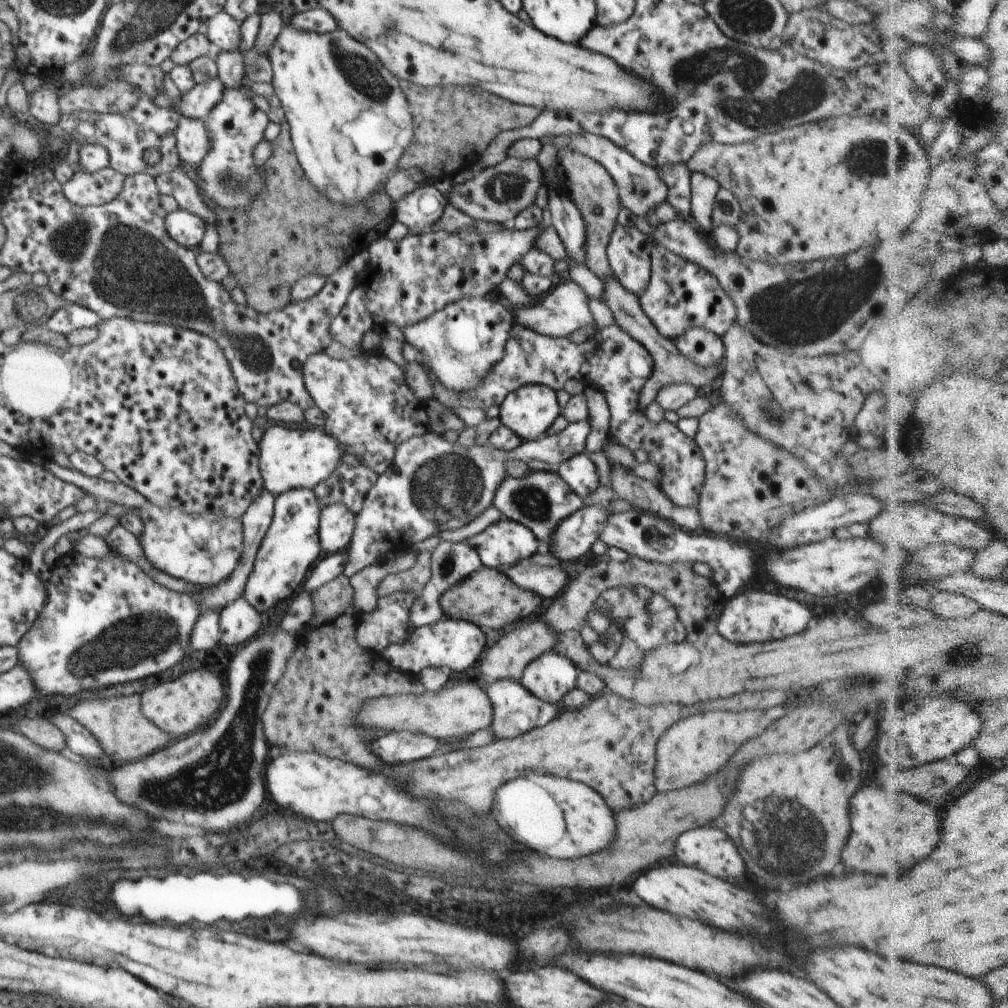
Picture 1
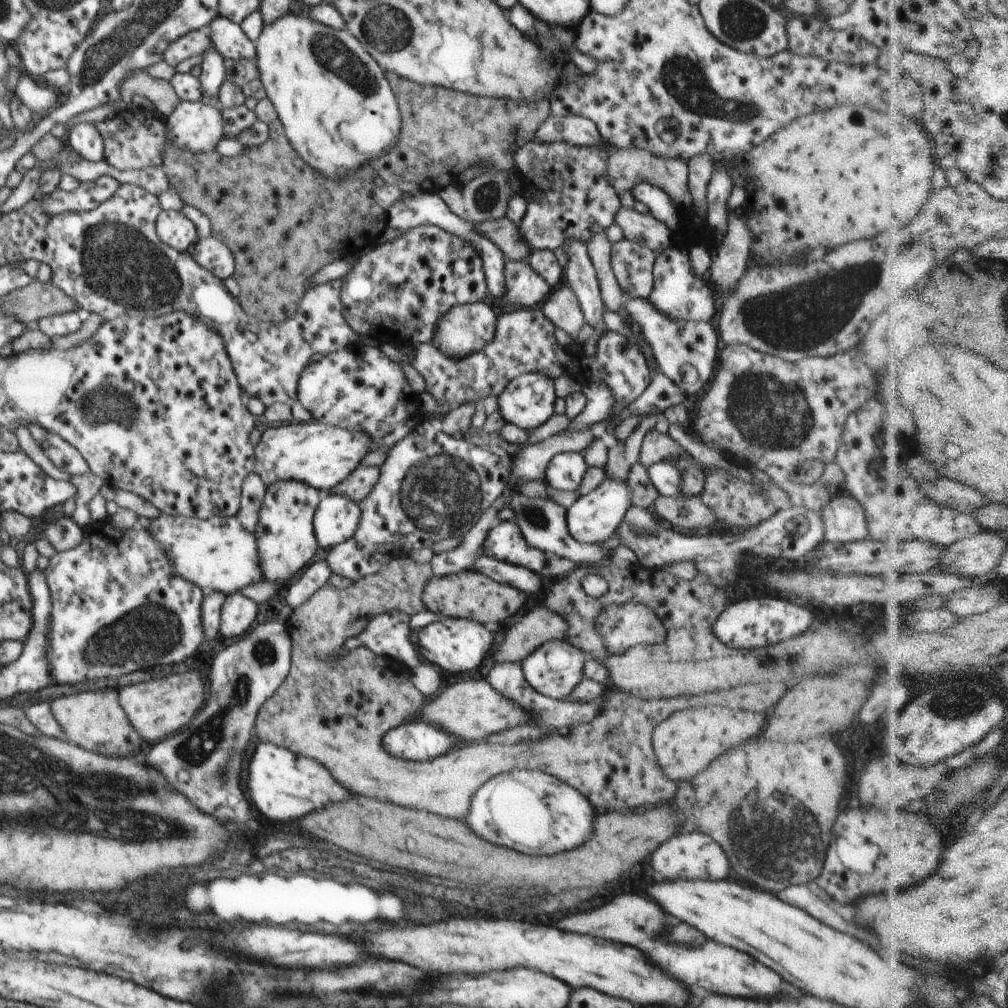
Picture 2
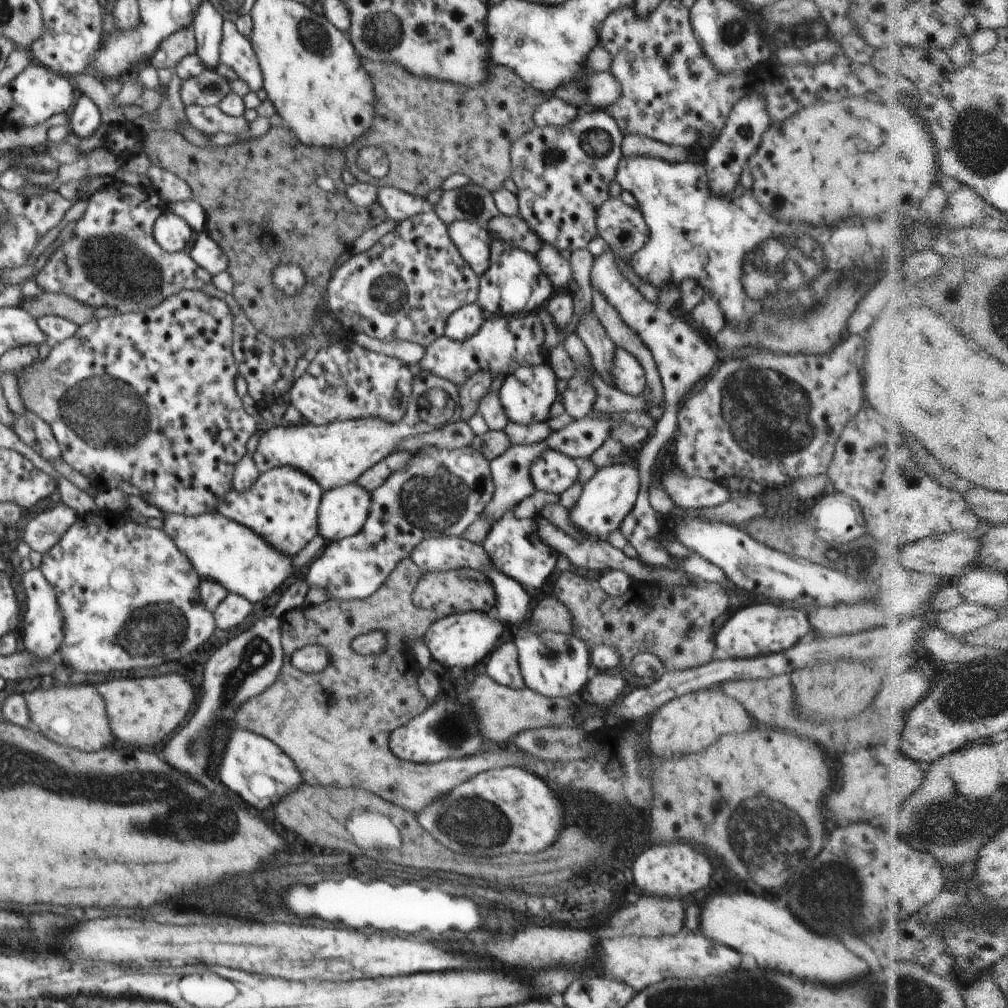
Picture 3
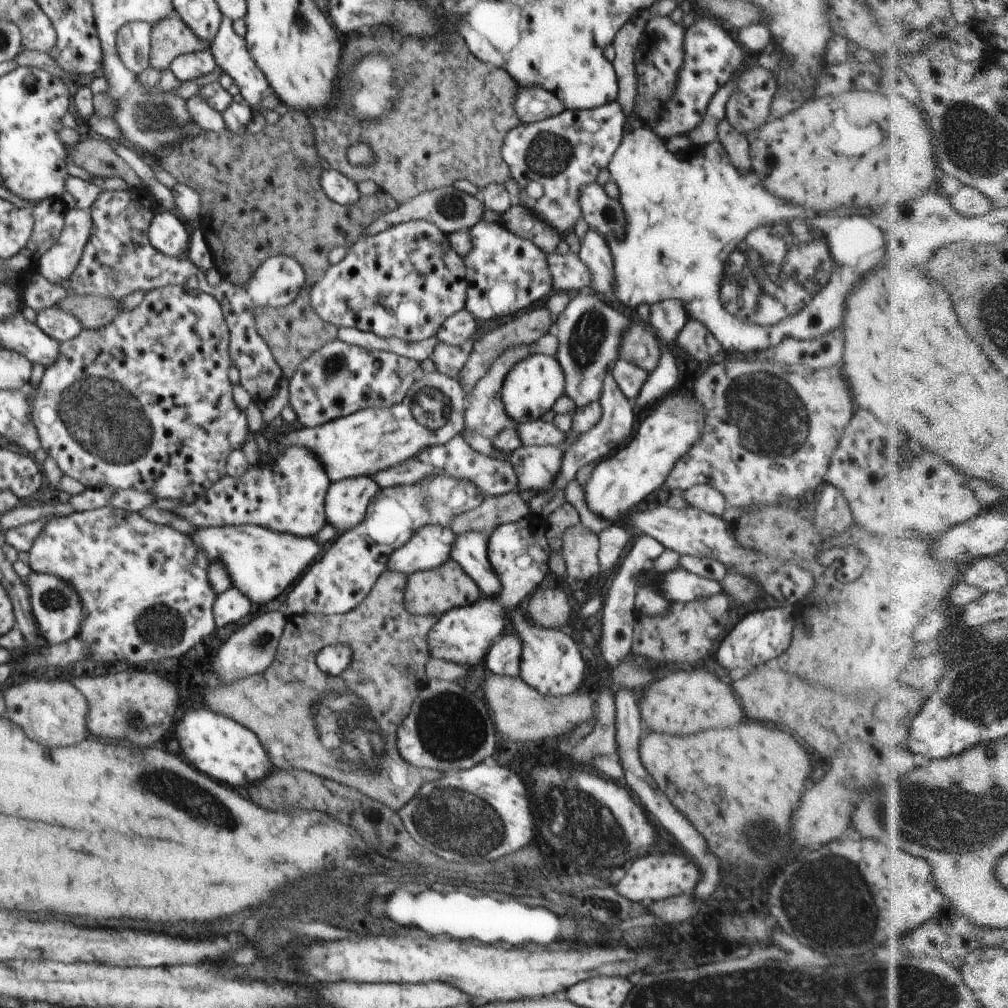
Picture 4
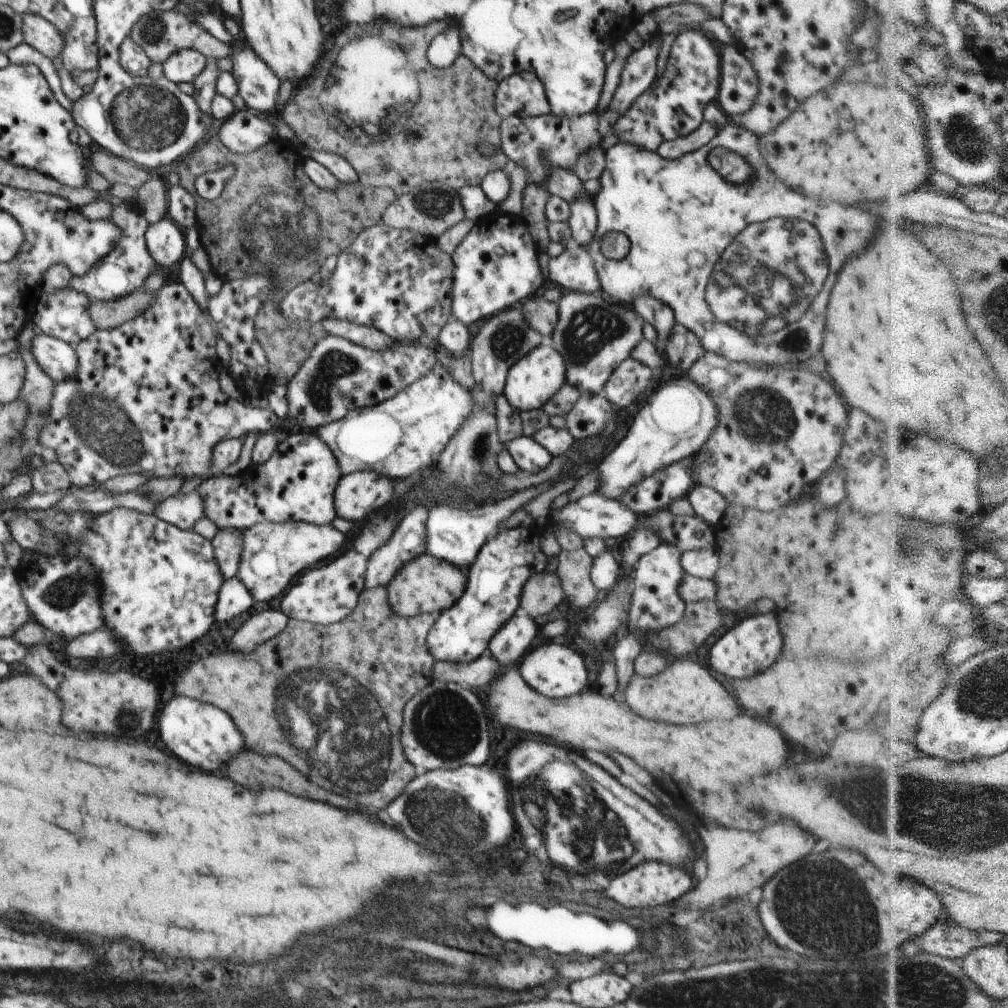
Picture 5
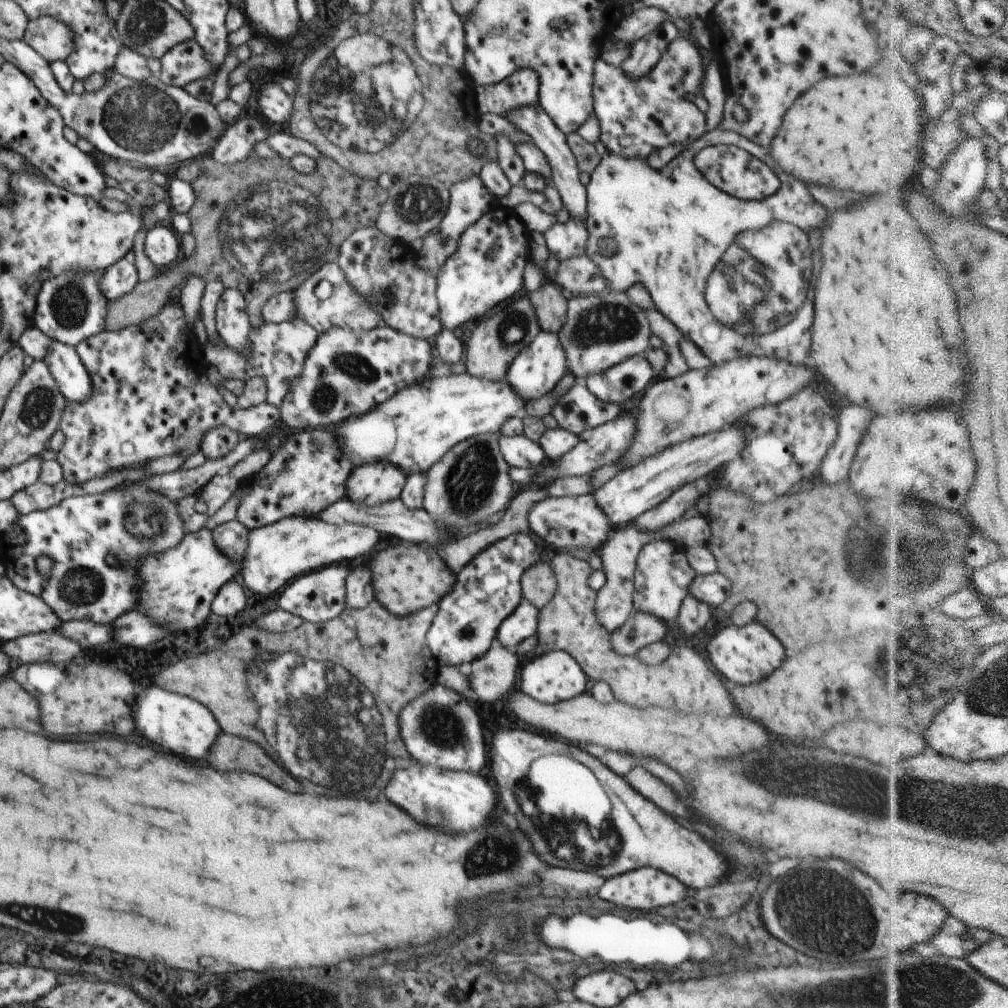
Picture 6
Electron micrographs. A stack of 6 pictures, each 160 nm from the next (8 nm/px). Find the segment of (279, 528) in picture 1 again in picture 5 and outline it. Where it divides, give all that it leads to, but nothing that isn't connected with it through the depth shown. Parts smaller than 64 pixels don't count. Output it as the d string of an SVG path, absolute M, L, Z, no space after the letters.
M303 430L279 442L274 454L264 464L258 465L252 462L247 470L240 471L234 476L217 473L204 479L196 490L204 505L204 517L212 520L218 529L243 531L258 523L289 522L326 526L337 517L333 494L341 476L338 461L328 445L312 432Z

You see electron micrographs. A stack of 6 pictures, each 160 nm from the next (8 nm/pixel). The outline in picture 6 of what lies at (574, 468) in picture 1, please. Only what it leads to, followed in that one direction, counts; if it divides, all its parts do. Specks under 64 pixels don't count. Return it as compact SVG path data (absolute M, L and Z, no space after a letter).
M500 434L498 437L500 452L510 467L536 469L547 458L539 443L530 440L524 434L511 437Z

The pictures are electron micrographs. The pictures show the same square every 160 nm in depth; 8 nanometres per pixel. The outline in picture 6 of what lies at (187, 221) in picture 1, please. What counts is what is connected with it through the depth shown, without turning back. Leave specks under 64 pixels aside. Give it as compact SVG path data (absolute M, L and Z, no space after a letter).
M156 224L147 232L145 254L159 269L172 266L182 256L178 233L168 226Z

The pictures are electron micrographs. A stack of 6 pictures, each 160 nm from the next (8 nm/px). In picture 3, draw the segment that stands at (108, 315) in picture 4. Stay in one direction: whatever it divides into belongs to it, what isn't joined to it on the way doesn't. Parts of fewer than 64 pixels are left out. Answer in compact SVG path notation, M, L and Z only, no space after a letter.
M42 291L34 298L20 297L18 307L22 307L30 316L40 319L46 315L58 315L74 321L78 326L91 320L96 310L90 305L78 302L62 293Z

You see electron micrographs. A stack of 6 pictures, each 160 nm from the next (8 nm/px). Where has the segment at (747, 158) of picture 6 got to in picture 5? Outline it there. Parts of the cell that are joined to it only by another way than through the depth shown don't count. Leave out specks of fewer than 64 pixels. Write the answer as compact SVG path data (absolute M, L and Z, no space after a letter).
M724 147L713 148L709 163L732 184L747 183L755 175L750 163Z

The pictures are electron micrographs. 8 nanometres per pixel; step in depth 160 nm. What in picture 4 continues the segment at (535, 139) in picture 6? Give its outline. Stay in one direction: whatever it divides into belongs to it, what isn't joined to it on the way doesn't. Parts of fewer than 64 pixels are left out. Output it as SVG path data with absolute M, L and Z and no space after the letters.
M589 228L578 255L591 274L589 291L604 294L604 296L613 294L614 261L606 238Z

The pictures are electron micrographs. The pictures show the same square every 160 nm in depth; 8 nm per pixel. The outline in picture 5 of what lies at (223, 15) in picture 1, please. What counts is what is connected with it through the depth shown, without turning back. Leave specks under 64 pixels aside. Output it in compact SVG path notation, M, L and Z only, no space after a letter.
M234 39L231 43L231 60L238 94L248 109L256 112L278 114L277 96L282 81L270 67L243 40Z

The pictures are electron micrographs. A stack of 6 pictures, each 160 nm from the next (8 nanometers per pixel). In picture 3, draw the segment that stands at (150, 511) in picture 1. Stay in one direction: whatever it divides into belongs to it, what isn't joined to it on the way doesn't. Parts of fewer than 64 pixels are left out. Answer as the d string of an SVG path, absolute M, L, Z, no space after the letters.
M168 513L163 519L164 532L174 541L180 552L186 555L198 576L206 581L220 583L229 593L236 593L256 604L275 591L286 587L284 580L290 578L292 559L294 557L274 550L261 536L243 524L226 518L220 513L206 513L200 516L186 516L178 513Z

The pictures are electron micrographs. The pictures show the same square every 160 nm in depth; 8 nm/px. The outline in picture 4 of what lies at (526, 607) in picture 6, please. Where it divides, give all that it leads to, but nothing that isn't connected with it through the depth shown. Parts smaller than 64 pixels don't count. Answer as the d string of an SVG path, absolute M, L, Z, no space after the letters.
M509 629L489 648L485 656L487 672L518 677L521 654L521 640L516 632Z

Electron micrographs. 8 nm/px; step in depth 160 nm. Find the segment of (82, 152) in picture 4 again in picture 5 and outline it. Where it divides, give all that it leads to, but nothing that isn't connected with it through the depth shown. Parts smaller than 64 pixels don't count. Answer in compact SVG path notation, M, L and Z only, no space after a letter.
M95 146L86 151L86 154L89 168L99 172L111 185L120 183L139 189L150 178L144 167L120 158L102 147Z

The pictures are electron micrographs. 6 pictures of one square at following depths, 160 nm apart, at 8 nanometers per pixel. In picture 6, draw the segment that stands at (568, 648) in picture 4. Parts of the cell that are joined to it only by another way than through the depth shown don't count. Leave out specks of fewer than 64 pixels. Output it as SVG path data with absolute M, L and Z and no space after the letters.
M548 651L528 661L522 668L520 690L546 704L560 703L586 692L588 688L586 675L578 661L574 660L569 652Z

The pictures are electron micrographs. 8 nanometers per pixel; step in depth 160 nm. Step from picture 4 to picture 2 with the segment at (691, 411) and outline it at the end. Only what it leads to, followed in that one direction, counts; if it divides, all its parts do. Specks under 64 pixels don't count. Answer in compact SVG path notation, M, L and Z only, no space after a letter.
M605 478L604 482L592 492L580 498L567 508L566 520L569 533L579 543L596 545L607 541L618 525L624 520L626 511L632 506L631 492L627 483Z

